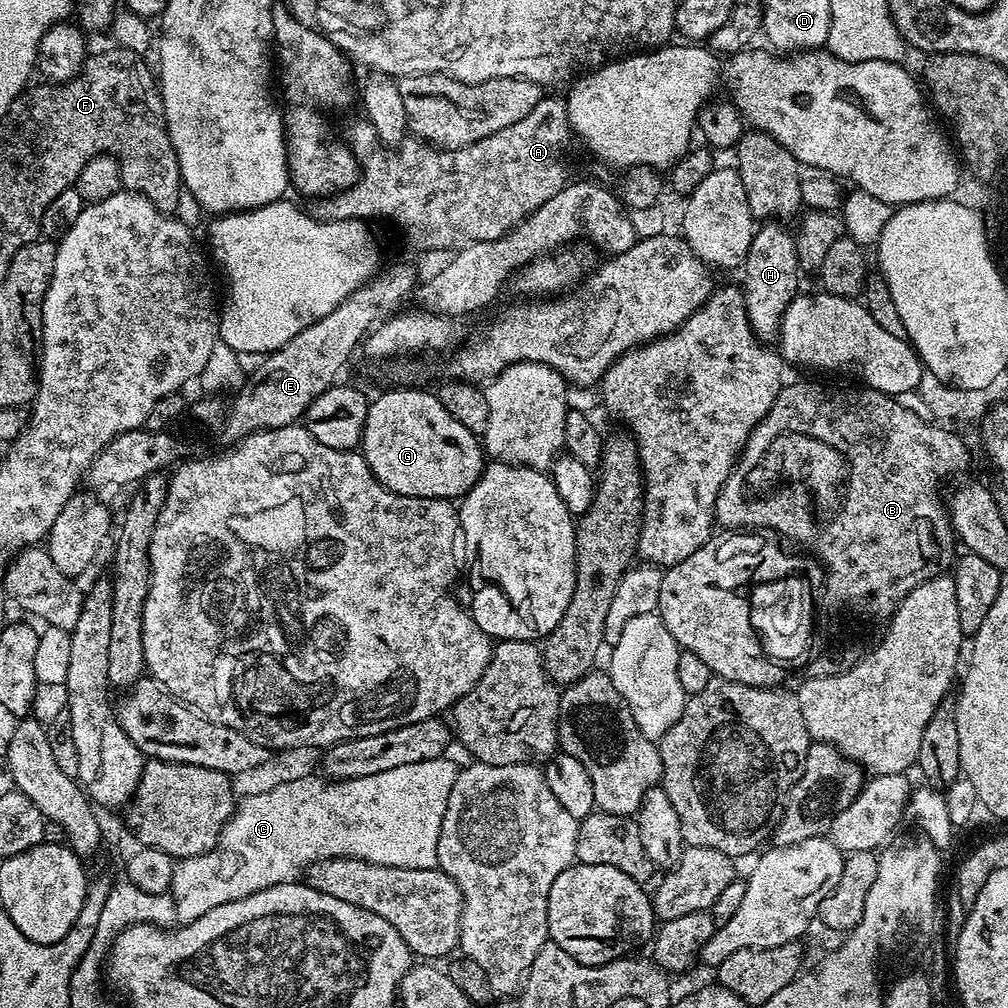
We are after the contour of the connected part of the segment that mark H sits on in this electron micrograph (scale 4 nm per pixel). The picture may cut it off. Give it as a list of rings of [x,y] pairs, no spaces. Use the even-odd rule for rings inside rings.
[[[764,222],[755,229],[749,252],[742,265],[742,272],[744,272],[742,287],[750,326],[765,342],[777,339],[780,324],[786,314],[786,306],[790,306],[792,299],[801,291],[802,271],[796,249],[796,237],[792,232],[788,233],[780,224],[783,223]]]

